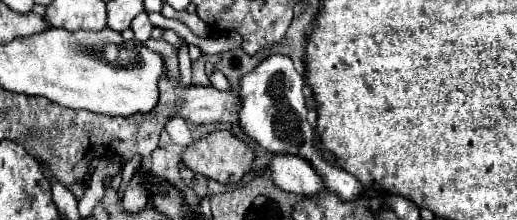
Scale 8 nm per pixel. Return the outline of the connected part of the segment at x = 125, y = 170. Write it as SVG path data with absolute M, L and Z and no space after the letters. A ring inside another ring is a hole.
M135 155L132 157L122 168L122 182L121 187L119 187L119 195L123 195L133 173L137 169L137 167L142 163L143 157L141 155Z

